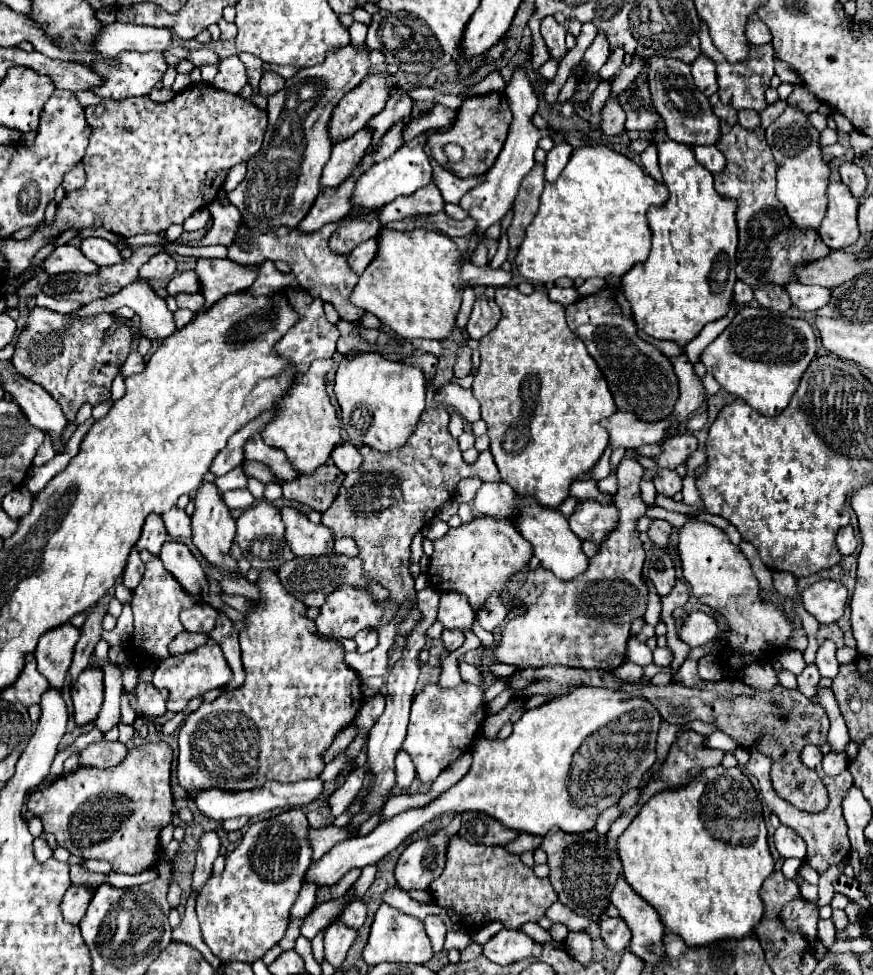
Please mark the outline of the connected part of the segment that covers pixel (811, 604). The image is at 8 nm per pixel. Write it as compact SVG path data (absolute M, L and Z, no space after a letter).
M819 580L803 592L803 606L819 624L837 622L845 612L847 600L849 592L837 580Z

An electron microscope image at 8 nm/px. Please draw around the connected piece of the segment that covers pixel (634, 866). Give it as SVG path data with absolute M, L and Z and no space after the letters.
M713 766L691 784L655 794L617 840L623 878L661 916L663 924L679 934L687 946L709 946L723 938L743 938L763 916L759 888L773 872L761 802L749 778L739 768Z

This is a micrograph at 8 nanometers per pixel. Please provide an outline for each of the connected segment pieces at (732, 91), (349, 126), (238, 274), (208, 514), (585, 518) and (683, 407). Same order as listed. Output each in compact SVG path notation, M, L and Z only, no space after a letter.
M701 22L701 30L699 30L699 42L701 42L701 54L711 58L717 66L717 82L719 82L719 98L723 104L733 106L735 110L743 110L743 108L751 108L751 110L765 110L767 102L765 102L765 90L769 88L769 82L775 74L773 70L773 46L771 44L763 44L763 46L751 46L751 52L747 56L747 60L739 62L739 64L729 64L727 58L713 46L709 34L707 34L707 26L705 22Z
M369 74L357 88L347 92L333 110L329 128L331 142L341 142L365 128L367 120L383 110L395 86L397 80L391 74Z
M199 258L195 272L201 280L201 294L205 296L203 310L231 292L251 288L255 282L255 272L251 272L251 268L253 266L239 266L227 258Z
M207 482L207 484L201 484L201 488L197 490L197 498L193 500L195 502L195 514L193 514L193 544L197 546L197 550L203 554L203 558L219 568L223 574L239 574L239 568L237 568L237 560L229 554L231 550L231 544L233 544L233 538L235 538L235 520L231 518L229 514L229 508L223 504L221 496L219 496L219 490L215 488L215 484Z
M581 500L573 516L569 516L569 524L581 540L601 544L601 540L617 526L617 508L597 500Z
M685 354L673 356L669 360L673 364L673 370L679 378L679 388L681 388L681 394L679 394L679 400L671 414L671 420L685 420L691 412L695 412L703 404L707 392L701 384L701 378L693 370L693 364L687 360Z

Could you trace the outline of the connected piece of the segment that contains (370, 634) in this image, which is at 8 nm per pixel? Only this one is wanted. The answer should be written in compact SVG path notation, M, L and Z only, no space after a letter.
M367 628L367 630L359 632L353 640L357 642L357 652L369 652L377 646L377 632L373 628Z

